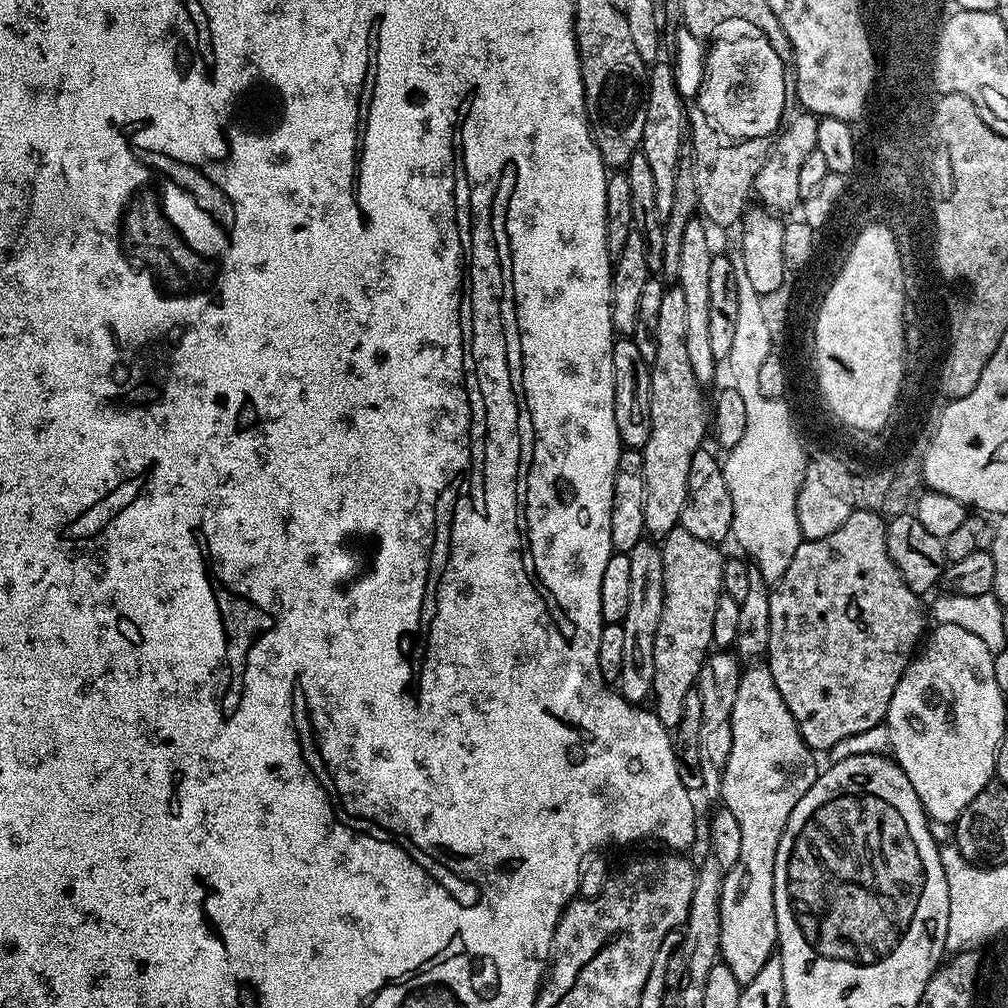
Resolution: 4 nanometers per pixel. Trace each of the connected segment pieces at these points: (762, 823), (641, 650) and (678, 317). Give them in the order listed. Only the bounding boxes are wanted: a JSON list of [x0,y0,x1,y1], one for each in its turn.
[[719,662,818,986],[618,538,664,705],[642,287,710,538]]

